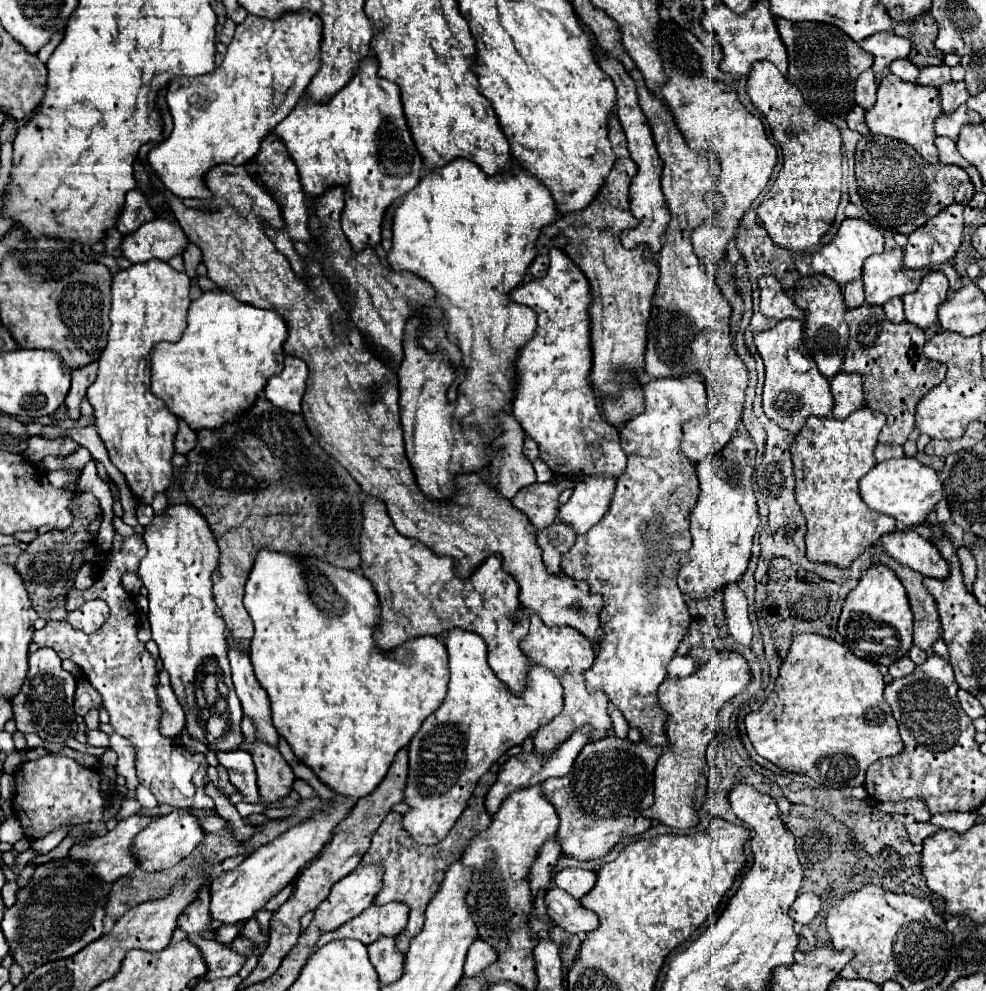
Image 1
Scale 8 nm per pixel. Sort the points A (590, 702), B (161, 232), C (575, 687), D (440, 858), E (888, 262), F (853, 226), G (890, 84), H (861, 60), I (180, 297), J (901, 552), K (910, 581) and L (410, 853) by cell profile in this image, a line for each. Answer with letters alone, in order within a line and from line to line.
A C
B
D L
E
F
G
H
I
J
K

